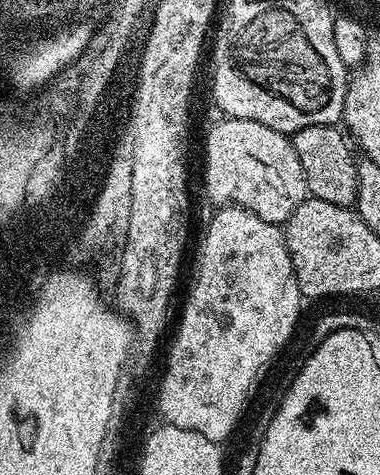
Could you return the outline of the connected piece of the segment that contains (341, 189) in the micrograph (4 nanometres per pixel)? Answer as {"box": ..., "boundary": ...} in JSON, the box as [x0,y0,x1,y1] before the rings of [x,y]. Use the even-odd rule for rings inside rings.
{"box":[291,125,358,207],"boundary":[[[310,125],[297,131],[291,140],[294,153],[298,153],[298,165],[302,165],[302,173],[306,177],[309,196],[330,201],[330,205],[352,207],[358,193],[358,159],[352,156],[349,136],[336,125]]]}

